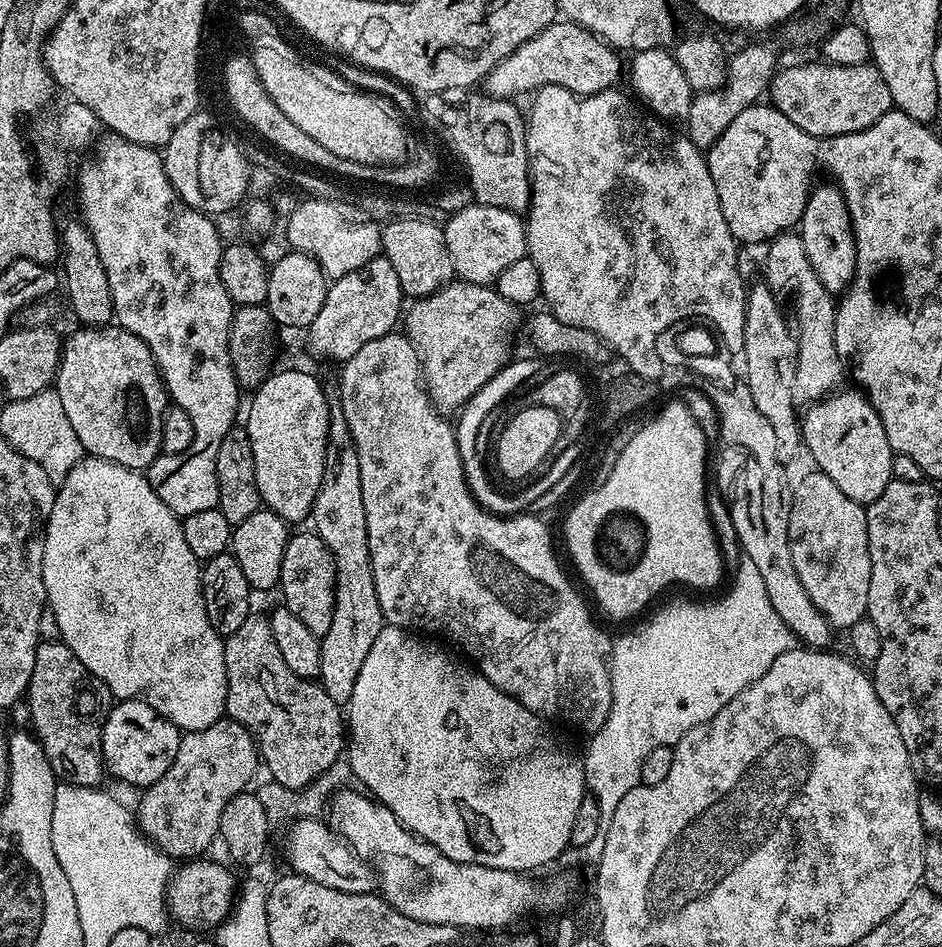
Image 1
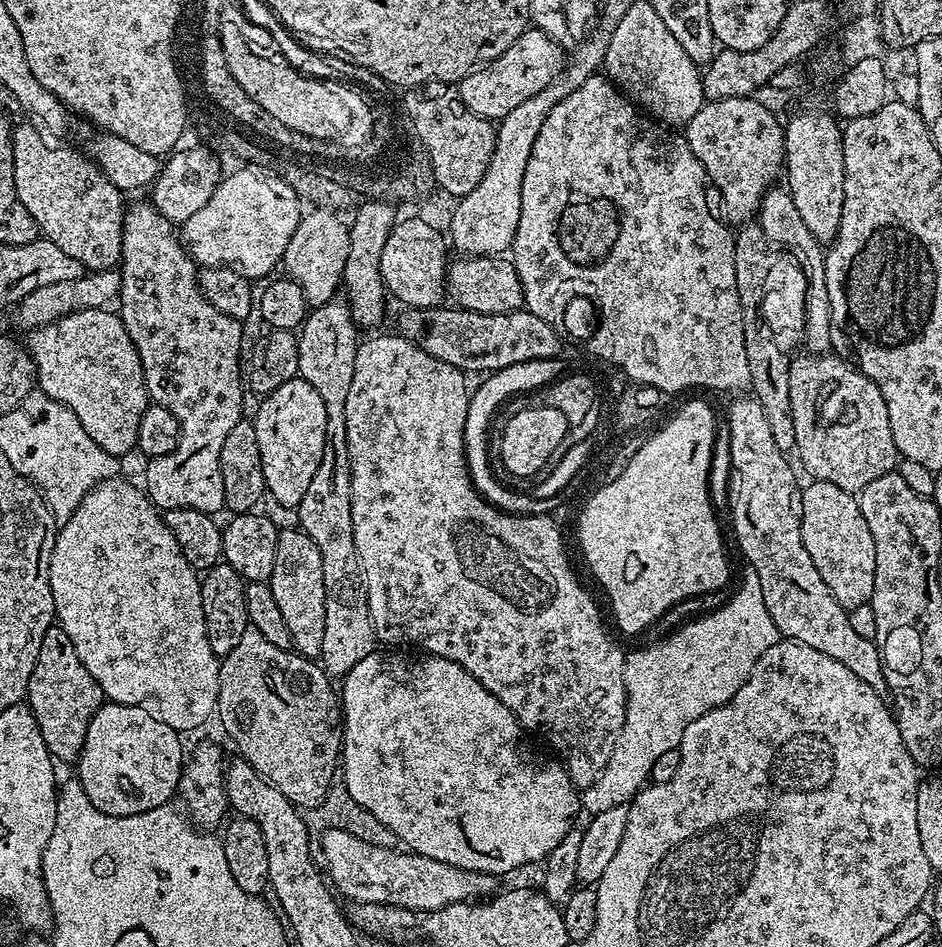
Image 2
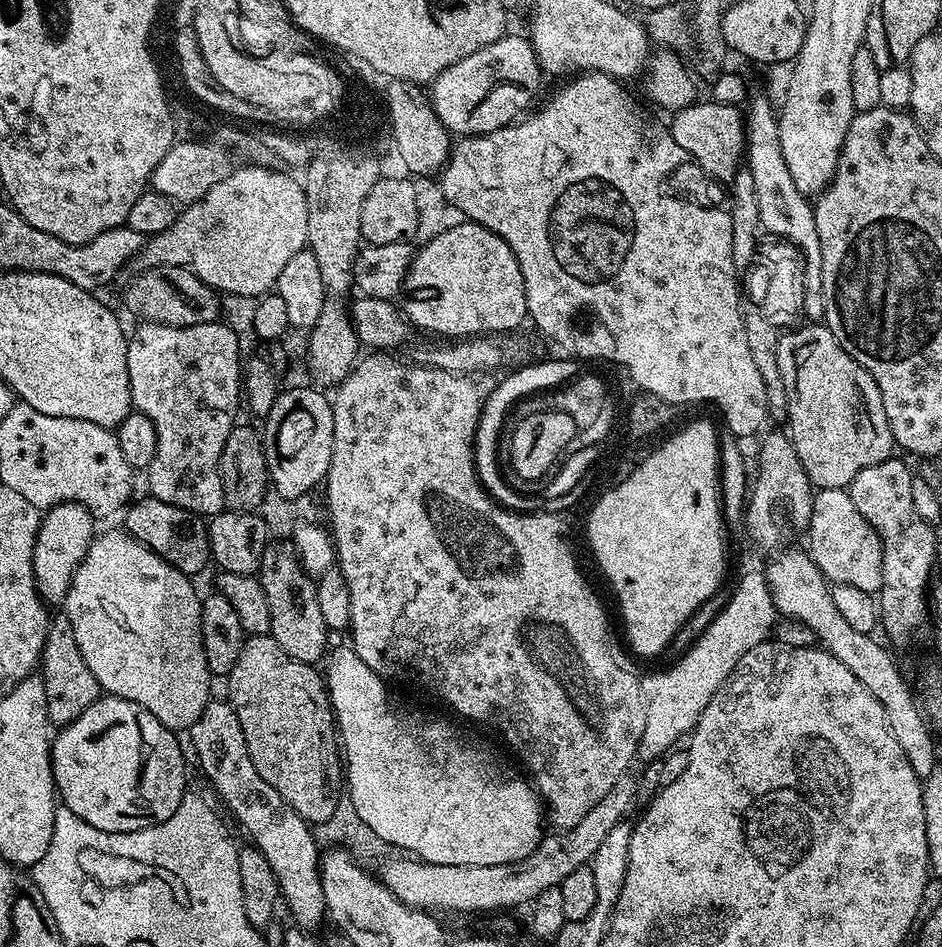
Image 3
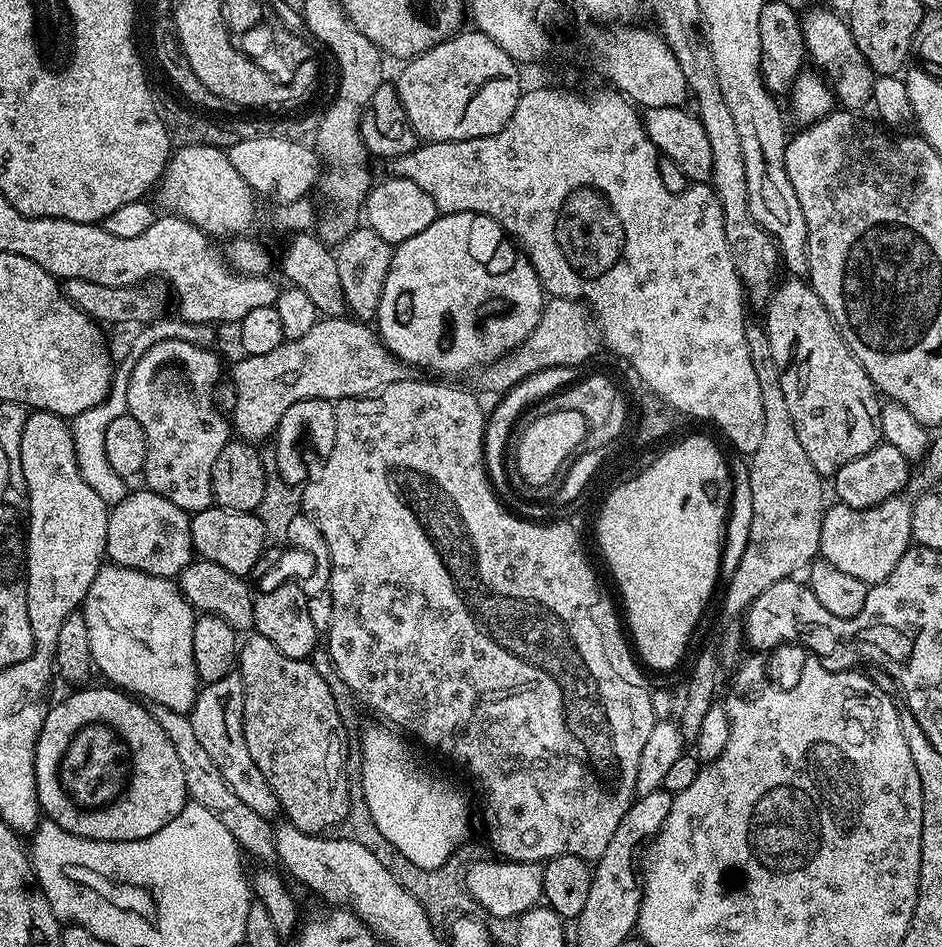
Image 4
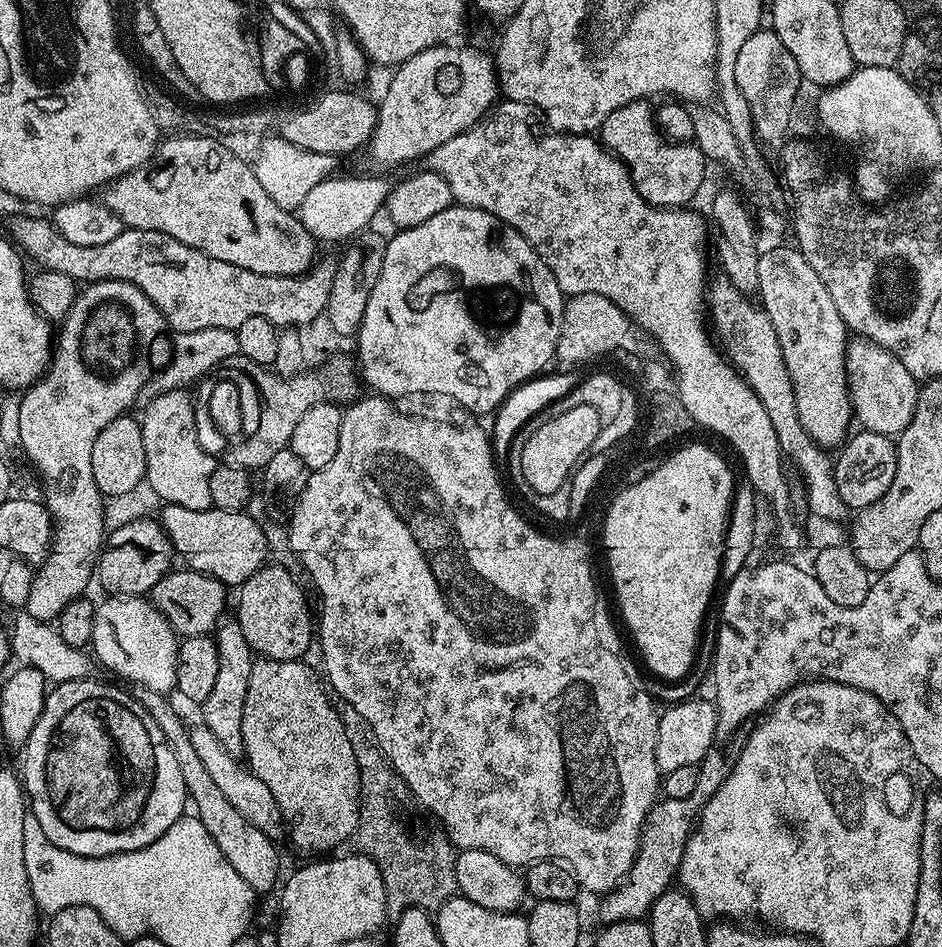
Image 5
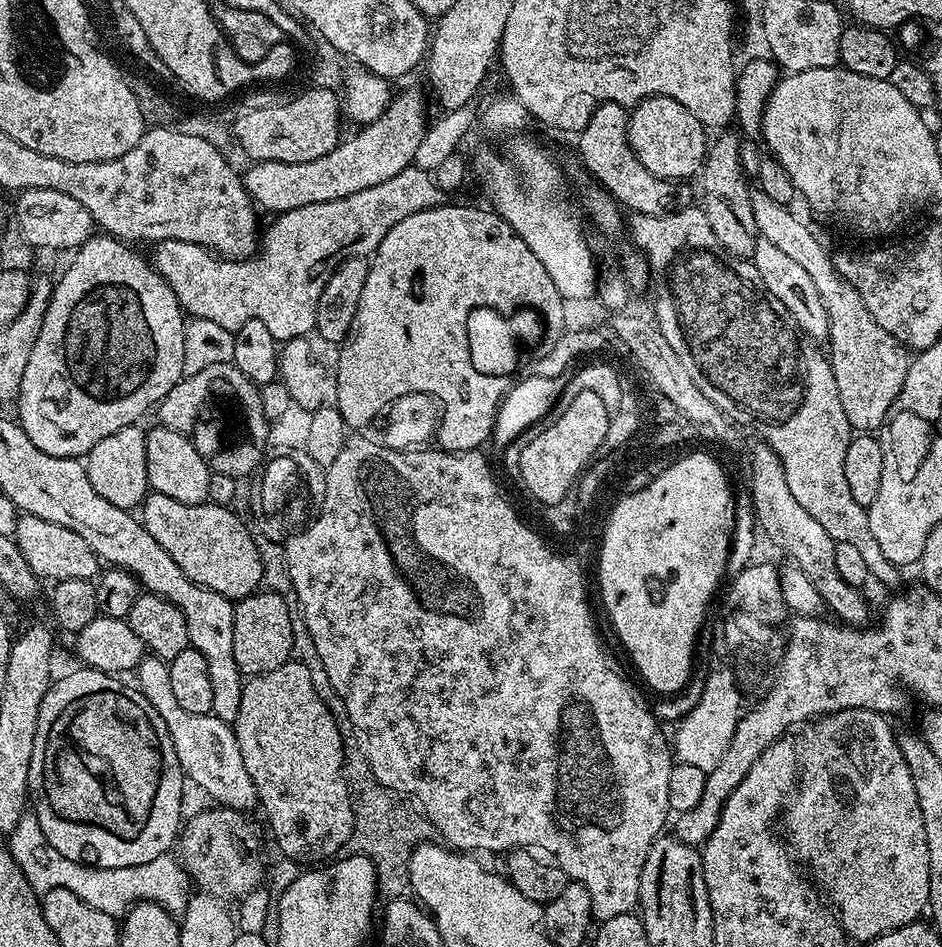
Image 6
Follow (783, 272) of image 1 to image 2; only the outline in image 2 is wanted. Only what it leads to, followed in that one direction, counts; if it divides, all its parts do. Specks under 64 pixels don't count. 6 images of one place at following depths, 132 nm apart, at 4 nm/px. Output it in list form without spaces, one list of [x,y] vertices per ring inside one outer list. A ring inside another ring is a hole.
[[[773,186],[764,194],[758,209],[758,223],[769,242],[780,250],[787,250],[796,256],[800,272],[806,278],[806,302],[804,303],[804,338],[807,351],[812,354],[824,354],[832,348],[830,338],[830,294],[826,294],[826,270],[824,253],[819,240],[810,234],[806,222],[802,222],[794,206],[792,193],[784,186]]]

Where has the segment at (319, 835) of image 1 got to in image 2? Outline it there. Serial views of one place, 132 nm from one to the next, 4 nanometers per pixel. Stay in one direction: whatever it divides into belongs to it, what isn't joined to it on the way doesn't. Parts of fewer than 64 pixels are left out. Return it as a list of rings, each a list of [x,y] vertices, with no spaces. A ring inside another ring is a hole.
[[[326,828],[321,836],[324,837],[318,840],[318,848],[324,851],[327,875],[335,891],[341,897],[349,896],[347,899],[357,904],[374,902],[402,906],[411,912],[437,912],[451,904],[491,897],[497,891],[497,877],[491,872],[471,872],[419,856],[411,850],[396,852],[395,847],[374,846],[370,842],[362,842],[362,838],[354,838],[354,834],[346,834],[346,830]]]

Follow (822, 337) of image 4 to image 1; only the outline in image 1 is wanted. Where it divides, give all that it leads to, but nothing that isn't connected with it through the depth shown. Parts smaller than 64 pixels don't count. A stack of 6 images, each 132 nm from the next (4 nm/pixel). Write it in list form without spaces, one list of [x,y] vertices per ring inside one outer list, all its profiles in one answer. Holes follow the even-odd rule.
[[[837,390],[825,396],[823,400],[815,401],[805,411],[809,412],[803,413],[802,444],[806,452],[812,455],[812,460],[816,463],[813,465],[824,472],[826,478],[830,478],[830,482],[834,482],[834,486],[838,486],[838,490],[846,494],[846,498],[867,506],[872,504],[874,498],[878,498],[878,494],[882,494],[882,490],[886,490],[888,483],[894,479],[892,474],[894,453],[886,438],[886,430],[882,430],[882,418],[878,418],[867,396],[859,390],[844,391]]]

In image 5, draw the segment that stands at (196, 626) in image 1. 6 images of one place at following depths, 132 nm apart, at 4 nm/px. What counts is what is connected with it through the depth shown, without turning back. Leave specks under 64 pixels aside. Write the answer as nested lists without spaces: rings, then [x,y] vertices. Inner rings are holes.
[[[144,596],[104,599],[108,600],[96,604],[90,645],[95,659],[114,675],[129,680],[129,685],[141,684],[150,690],[171,693],[176,686],[180,640],[170,622]]]

